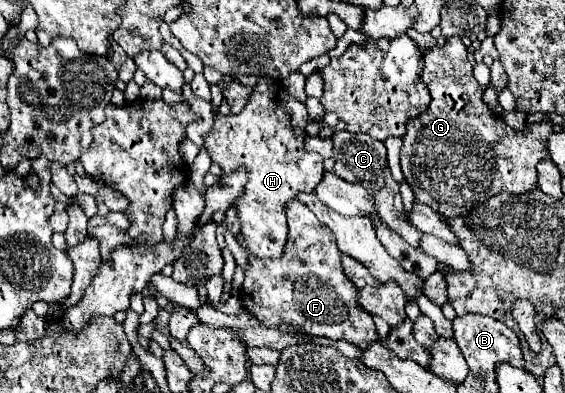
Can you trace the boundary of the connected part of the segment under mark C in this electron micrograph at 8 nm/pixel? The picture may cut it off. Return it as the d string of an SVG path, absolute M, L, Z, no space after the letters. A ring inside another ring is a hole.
M346 130L336 132L334 136L334 158L336 158L336 166L334 172L352 184L362 184L370 194L374 194L374 202L376 202L376 210L382 216L382 220L394 230L398 232L410 246L418 248L418 242L422 238L422 232L418 232L414 226L410 226L404 218L404 208L402 208L402 200L400 200L400 184L392 178L390 168L388 168L388 160L386 160L386 146L384 142L378 142L366 134L350 134Z

